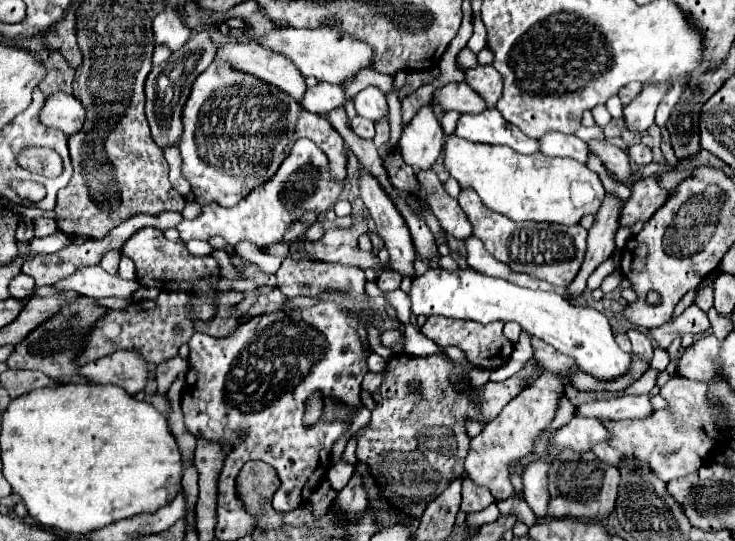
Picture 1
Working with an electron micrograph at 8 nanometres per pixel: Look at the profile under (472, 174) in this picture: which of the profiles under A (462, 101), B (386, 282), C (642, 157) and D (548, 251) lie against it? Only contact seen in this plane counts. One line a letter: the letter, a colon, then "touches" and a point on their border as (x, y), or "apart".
A: apart
B: apart
C: apart
D: touches (510, 217)

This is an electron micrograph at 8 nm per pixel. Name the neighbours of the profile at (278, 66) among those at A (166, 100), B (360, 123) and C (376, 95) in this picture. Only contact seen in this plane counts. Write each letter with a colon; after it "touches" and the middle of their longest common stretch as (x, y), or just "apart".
A: touches (215, 52)
B: apart
C: apart

